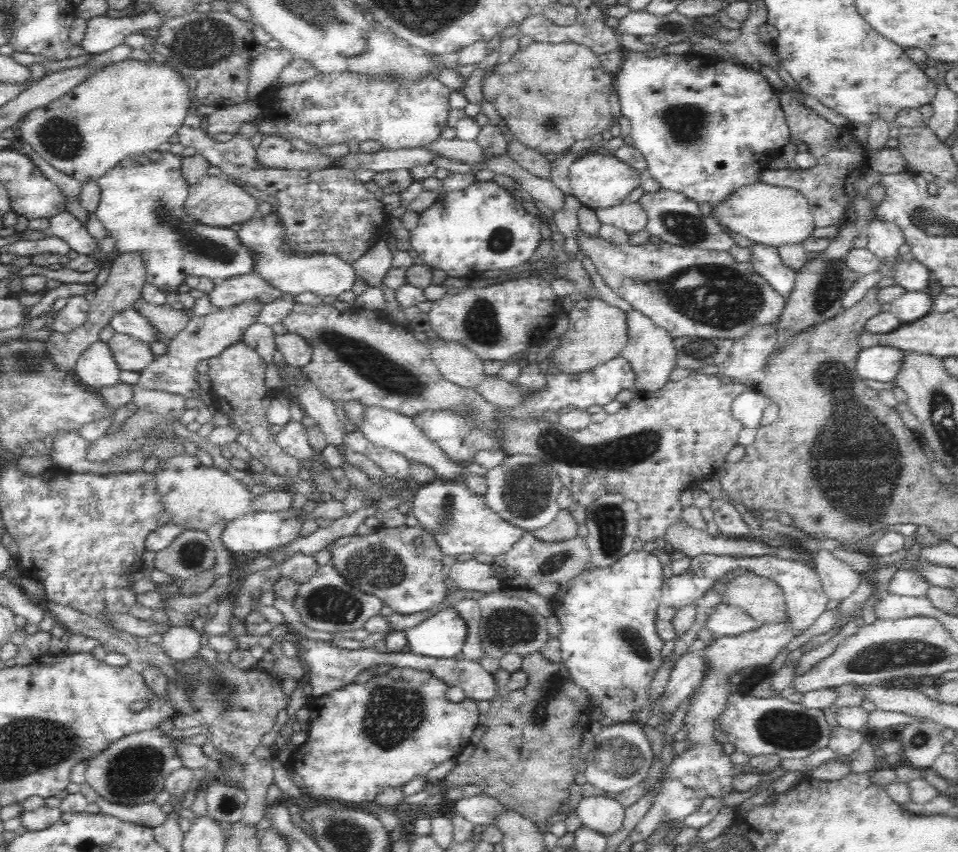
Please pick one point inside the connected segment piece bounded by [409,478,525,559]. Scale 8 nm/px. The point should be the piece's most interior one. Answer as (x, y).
(462, 523)

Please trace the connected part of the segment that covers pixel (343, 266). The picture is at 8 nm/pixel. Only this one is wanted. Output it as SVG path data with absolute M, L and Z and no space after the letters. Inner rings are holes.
M274 212L264 216L257 213L252 220L242 222L241 227L237 232L240 243L255 253L253 272L284 295L296 296L302 292L312 292L320 298L326 298L326 296L340 296L342 292L354 286L355 270L348 261L324 253L313 256L288 253L286 230Z

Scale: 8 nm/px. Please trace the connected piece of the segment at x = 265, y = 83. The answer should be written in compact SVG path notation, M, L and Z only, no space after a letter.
M264 48L252 64L250 64L249 72L249 87L247 91L247 98L250 102L255 102L256 98L280 76L283 68L286 68L288 62L296 58L294 53L285 48L269 49Z

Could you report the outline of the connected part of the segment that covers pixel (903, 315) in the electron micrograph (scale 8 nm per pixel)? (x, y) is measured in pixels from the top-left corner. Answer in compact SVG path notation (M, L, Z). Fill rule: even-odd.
M926 290L906 291L890 303L888 312L900 319L902 324L908 324L926 316L932 309L933 299Z

